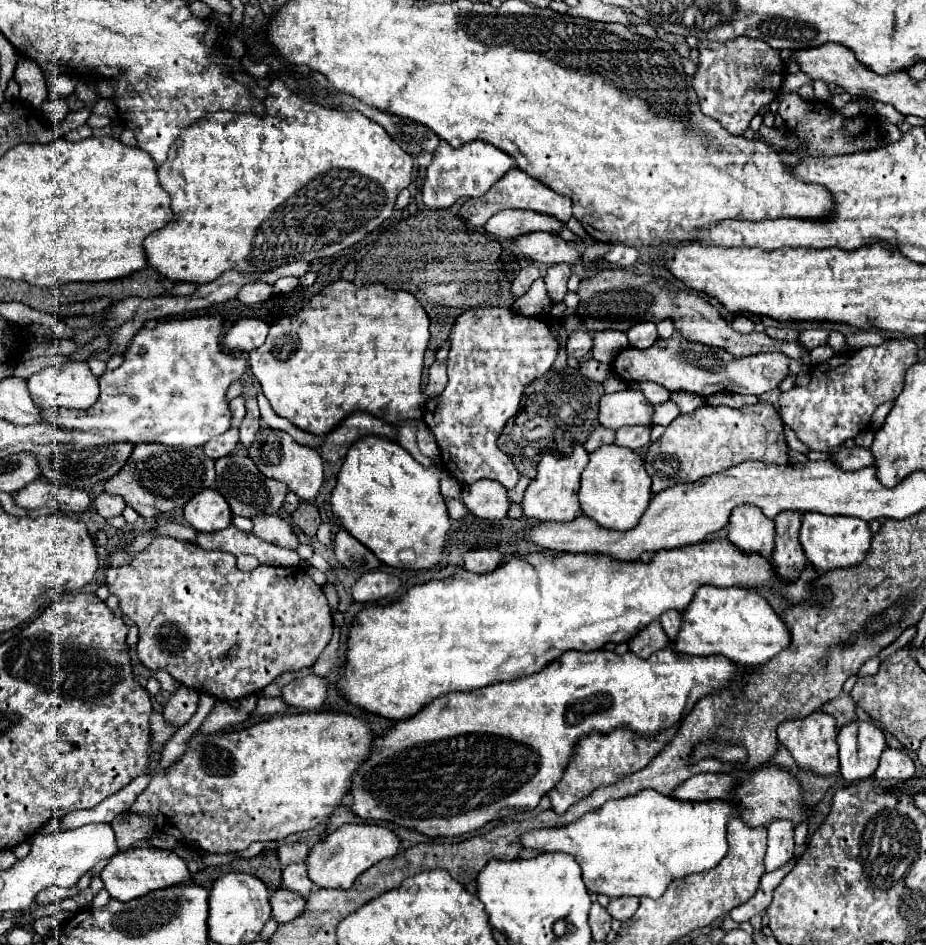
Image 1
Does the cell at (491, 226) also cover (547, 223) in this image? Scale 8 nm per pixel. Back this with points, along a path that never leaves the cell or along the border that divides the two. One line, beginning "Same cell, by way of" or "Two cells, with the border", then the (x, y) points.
Same cell, by way of (519, 217)

